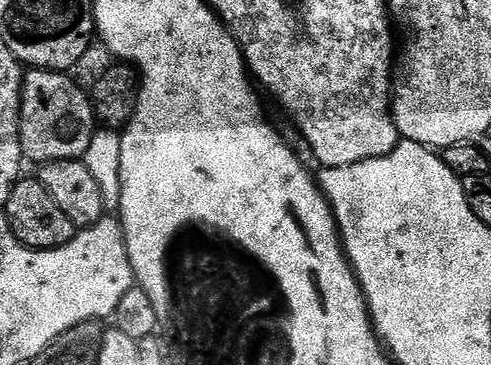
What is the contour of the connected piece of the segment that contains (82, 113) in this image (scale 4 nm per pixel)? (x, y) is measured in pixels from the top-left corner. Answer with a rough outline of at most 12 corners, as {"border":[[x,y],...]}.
{"border":[[61,71],[21,82],[21,151],[37,167],[84,158],[93,103]]}

